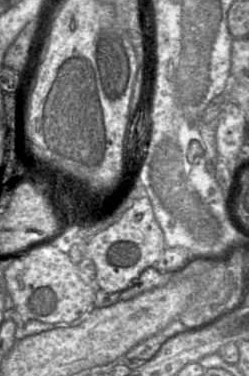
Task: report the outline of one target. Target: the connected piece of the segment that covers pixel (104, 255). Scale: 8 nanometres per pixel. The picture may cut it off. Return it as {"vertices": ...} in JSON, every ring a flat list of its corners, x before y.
{"vertices":[[148,197,136,200,119,221,87,243,87,255,96,268,98,286,106,292,122,292,134,285,141,273,154,266,166,249,164,234,157,223]]}

